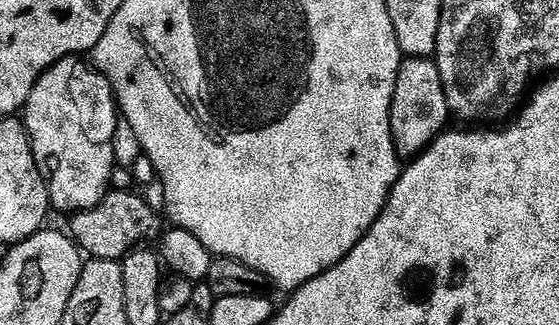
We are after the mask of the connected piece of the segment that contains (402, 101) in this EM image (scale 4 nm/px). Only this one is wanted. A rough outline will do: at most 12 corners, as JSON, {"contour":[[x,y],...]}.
{"contour":[[405,59],[390,110],[397,156],[419,156],[450,113],[435,59]]}

